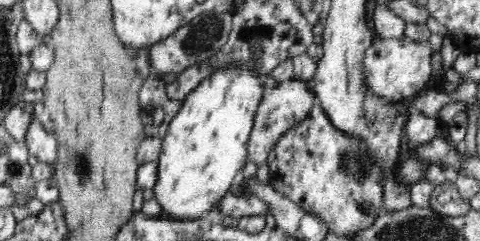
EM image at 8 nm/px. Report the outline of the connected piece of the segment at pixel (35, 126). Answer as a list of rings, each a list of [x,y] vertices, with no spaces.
[[[32,116],[32,123],[26,130],[25,144],[29,153],[37,157],[38,162],[44,162],[54,168],[57,164],[58,142],[55,134],[46,131],[36,116]]]

